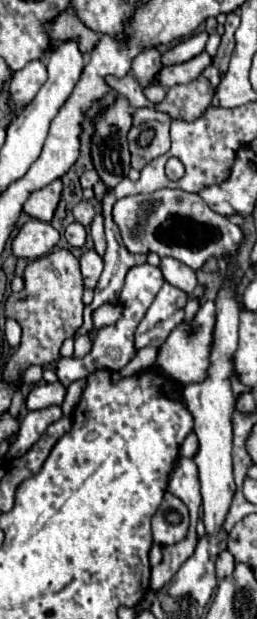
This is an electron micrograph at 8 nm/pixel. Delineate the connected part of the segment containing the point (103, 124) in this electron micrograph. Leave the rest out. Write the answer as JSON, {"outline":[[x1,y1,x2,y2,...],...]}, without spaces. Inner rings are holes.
{"outline":[[117,98,111,108,107,108,103,114,97,116,95,122,95,136,93,136,93,166,99,172,101,180,107,184,107,188,115,188,123,178,129,174,129,148,127,148,127,132,131,128,131,112,127,98]]}

